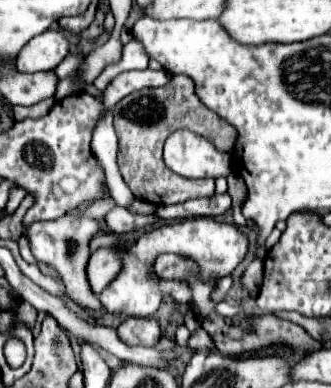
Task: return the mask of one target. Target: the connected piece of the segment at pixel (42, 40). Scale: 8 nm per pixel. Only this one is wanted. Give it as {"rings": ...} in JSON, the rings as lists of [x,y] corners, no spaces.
{"rings":[[[49,28],[29,40],[17,54],[19,72],[53,70],[70,53],[70,43],[59,28]]]}

